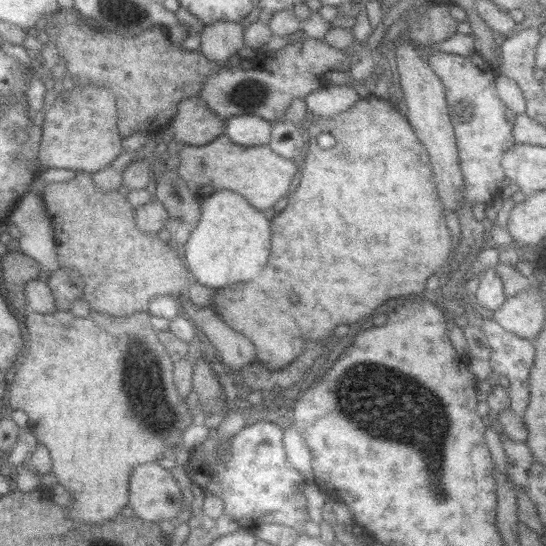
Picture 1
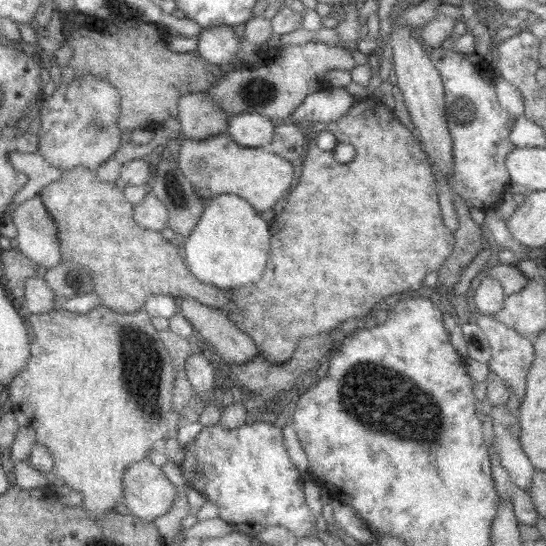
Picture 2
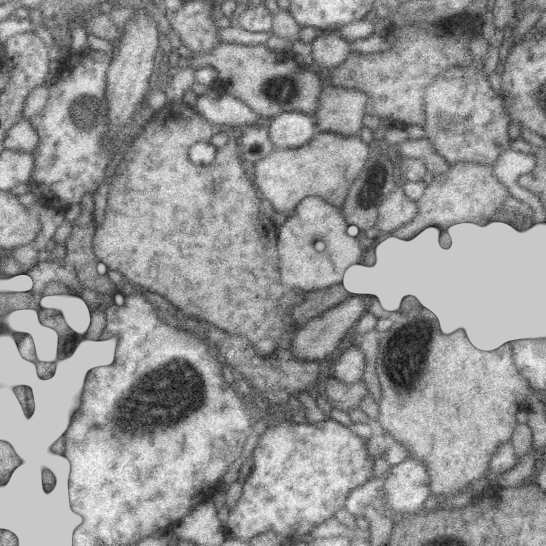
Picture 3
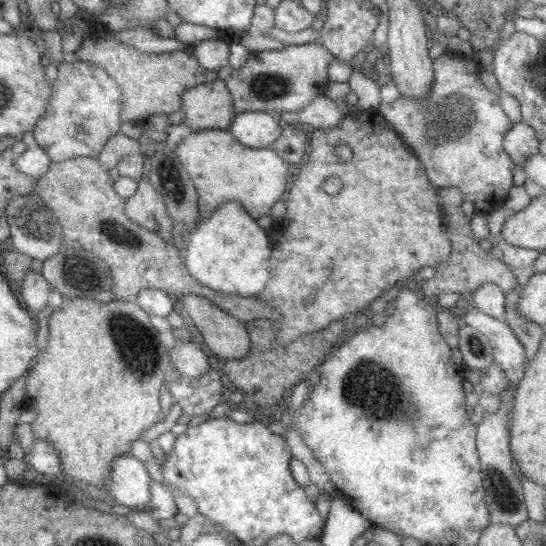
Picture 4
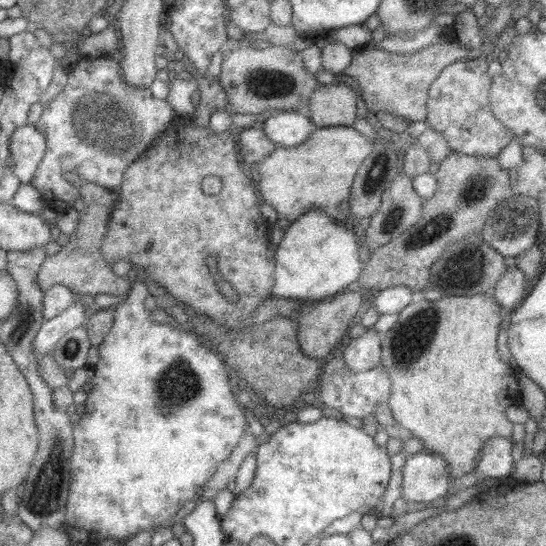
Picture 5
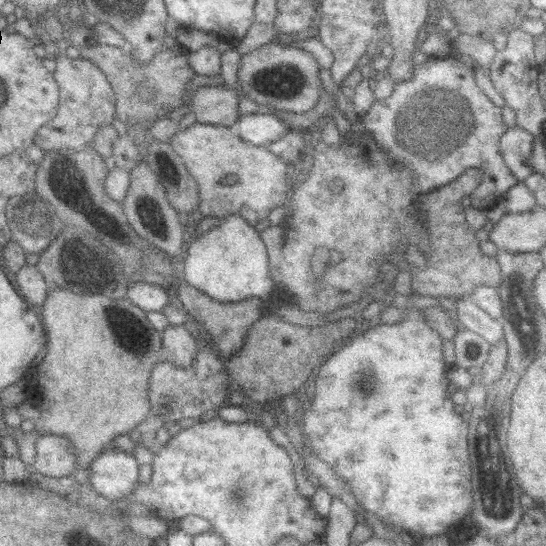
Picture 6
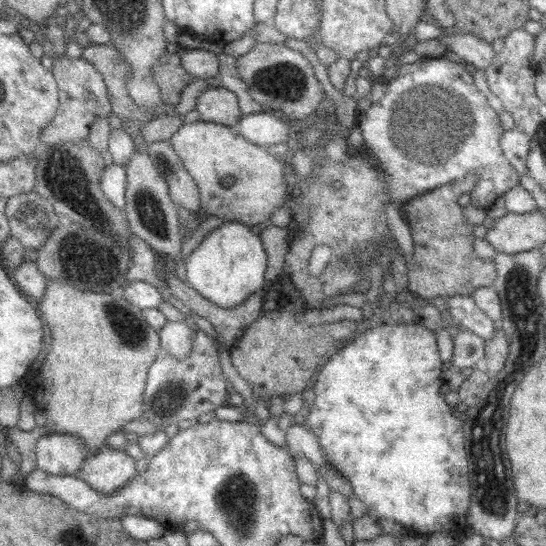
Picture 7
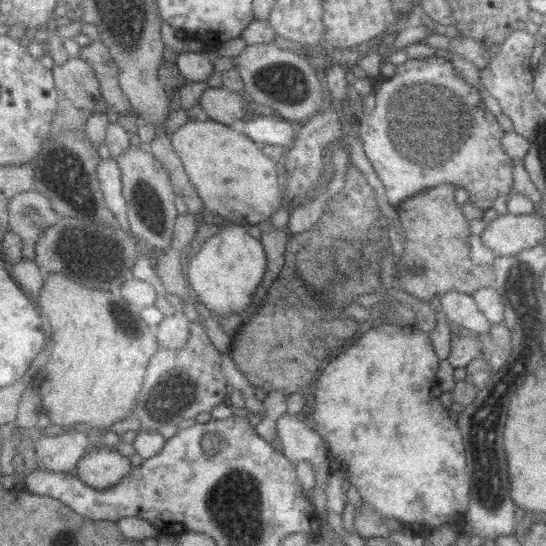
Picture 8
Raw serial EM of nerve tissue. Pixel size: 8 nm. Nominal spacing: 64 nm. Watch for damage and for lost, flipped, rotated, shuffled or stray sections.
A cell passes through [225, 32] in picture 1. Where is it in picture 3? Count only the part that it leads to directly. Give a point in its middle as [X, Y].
[327, 50]

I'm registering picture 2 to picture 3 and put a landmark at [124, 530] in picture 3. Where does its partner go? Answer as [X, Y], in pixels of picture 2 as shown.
[421, 530]

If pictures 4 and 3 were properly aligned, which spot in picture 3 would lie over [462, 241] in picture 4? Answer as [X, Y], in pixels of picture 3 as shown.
[83, 241]

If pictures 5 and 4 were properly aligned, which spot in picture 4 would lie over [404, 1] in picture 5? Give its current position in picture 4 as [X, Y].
[141, 1]

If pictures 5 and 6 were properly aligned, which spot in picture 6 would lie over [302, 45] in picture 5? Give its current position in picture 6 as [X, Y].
[243, 45]

